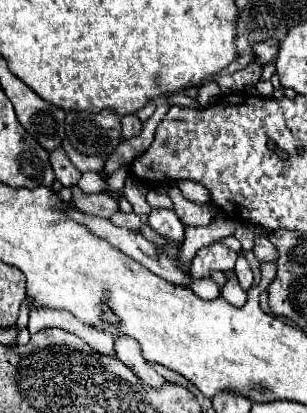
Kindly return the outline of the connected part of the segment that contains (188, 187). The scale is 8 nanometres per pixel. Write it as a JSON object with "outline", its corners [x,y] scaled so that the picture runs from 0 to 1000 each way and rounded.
{"outline":[[[596,436],[583,441],[583,460],[596,465],[596,475],[622,489],[642,489],[642,494],[674,494],[681,489],[681,465],[668,450],[642,446],[642,441],[622,441],[622,436]]]}

